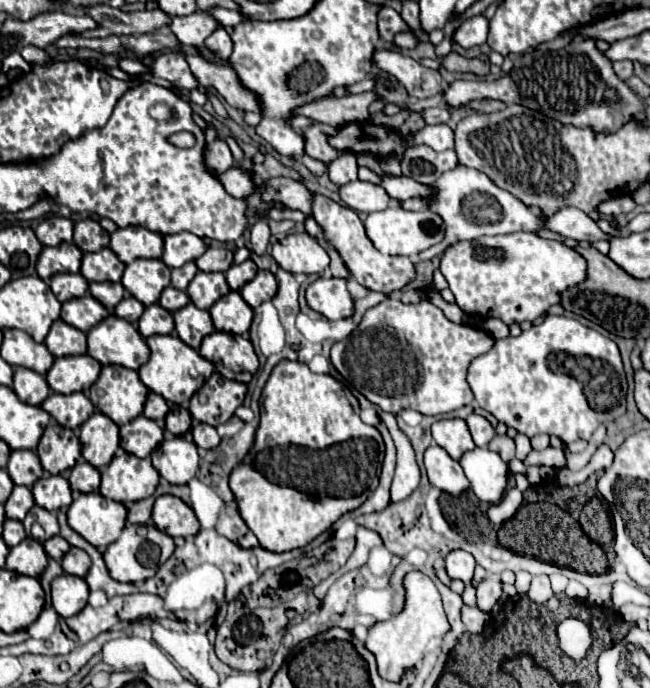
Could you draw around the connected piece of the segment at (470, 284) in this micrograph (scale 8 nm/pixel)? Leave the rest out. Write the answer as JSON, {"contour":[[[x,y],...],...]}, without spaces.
{"contour":[[[509,233],[479,237],[449,245],[441,255],[441,273],[453,291],[457,305],[469,315],[497,317],[503,323],[535,321],[551,305],[559,303],[561,291],[585,281],[585,259],[571,247],[533,233]]]}

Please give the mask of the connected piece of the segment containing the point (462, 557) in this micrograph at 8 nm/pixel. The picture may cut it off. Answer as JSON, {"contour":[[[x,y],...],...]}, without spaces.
{"contour":[[[451,551],[445,557],[447,565],[447,575],[451,579],[461,579],[463,583],[471,583],[473,579],[473,569],[475,569],[475,559],[467,551]]]}

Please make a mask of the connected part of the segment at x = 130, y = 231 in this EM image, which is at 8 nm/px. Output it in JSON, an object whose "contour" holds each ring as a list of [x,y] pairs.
{"contour":[[[125,227],[117,229],[111,235],[109,245],[123,263],[131,263],[133,259],[149,257],[159,259],[163,253],[163,235],[153,233],[145,227]]]}

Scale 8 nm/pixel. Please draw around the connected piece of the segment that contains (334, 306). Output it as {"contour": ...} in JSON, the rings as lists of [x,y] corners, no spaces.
{"contour":[[[317,279],[307,287],[307,303],[313,311],[329,319],[345,319],[353,315],[353,299],[341,279]]]}

